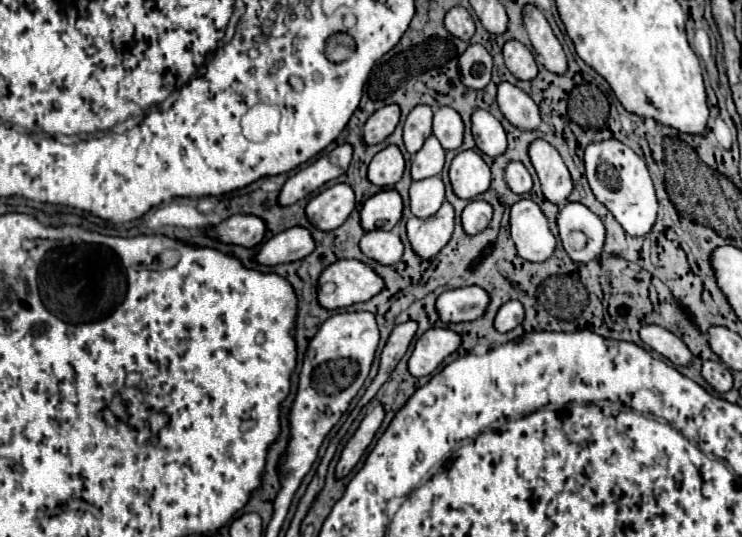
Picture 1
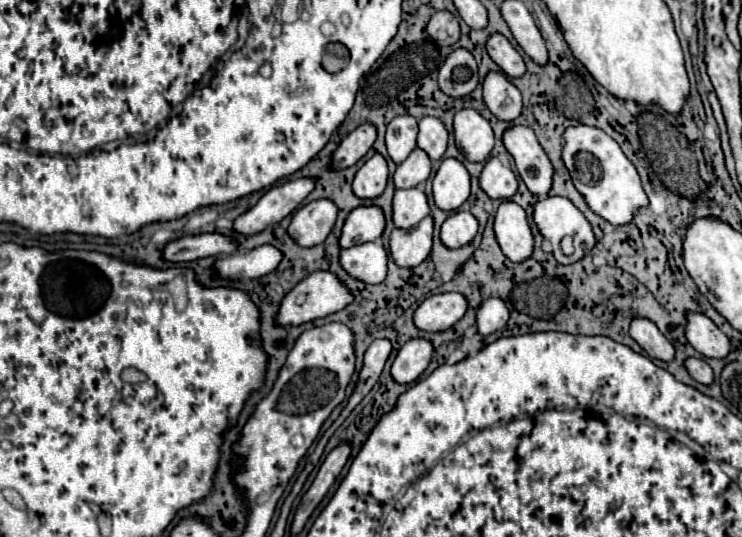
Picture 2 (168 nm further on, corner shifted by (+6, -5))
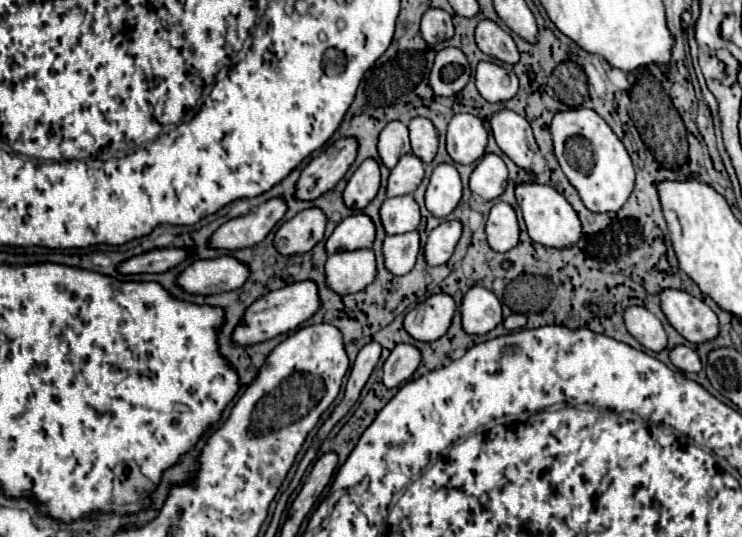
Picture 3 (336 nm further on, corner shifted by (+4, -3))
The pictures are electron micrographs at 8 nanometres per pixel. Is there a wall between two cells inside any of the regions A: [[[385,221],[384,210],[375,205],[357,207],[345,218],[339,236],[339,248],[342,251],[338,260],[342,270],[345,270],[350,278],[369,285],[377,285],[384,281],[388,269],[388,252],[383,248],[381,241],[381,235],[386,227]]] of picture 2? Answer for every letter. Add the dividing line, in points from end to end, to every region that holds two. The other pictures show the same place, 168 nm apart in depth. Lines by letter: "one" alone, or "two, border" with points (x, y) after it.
A: two, border (380, 239), (354, 244), (342, 250)

